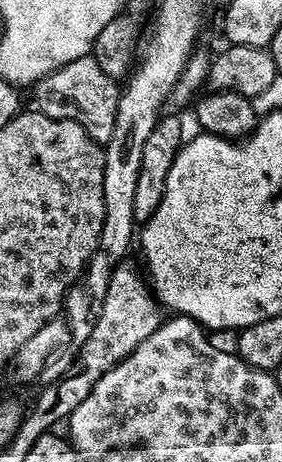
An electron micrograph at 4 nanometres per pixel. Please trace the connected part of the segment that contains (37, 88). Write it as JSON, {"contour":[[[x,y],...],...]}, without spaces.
{"contour":[[[92,55],[67,62],[67,66],[47,74],[32,86],[33,96],[37,99],[36,107],[40,112],[56,120],[79,122],[79,126],[87,130],[90,138],[102,146],[109,141],[111,130],[115,126],[119,84],[105,73],[103,66],[99,66]]]}

